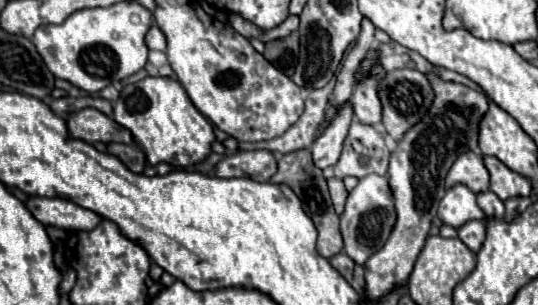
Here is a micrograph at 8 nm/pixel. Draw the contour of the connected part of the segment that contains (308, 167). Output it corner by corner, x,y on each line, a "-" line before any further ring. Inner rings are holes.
298,150
298,152
290,152
290,154
280,156
278,158
278,172
270,178
270,182
290,186
294,190
294,194
300,198
304,212
312,218
314,226
318,228
318,244
316,244
318,254
324,258
332,258
334,254
340,254
342,252
342,236
340,236
340,228
338,228
338,214
332,208
326,178
322,176
322,170
314,166
310,150

